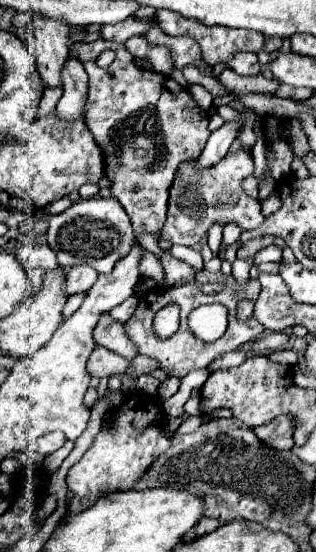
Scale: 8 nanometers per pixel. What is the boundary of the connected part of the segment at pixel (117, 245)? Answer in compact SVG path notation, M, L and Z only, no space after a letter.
M115 197L79 199L63 213L47 215L47 223L49 223L47 243L57 253L57 263L61 267L89 265L97 273L111 273L111 269L135 245L131 221L129 221L123 205L119 205L119 201L115 201Z

